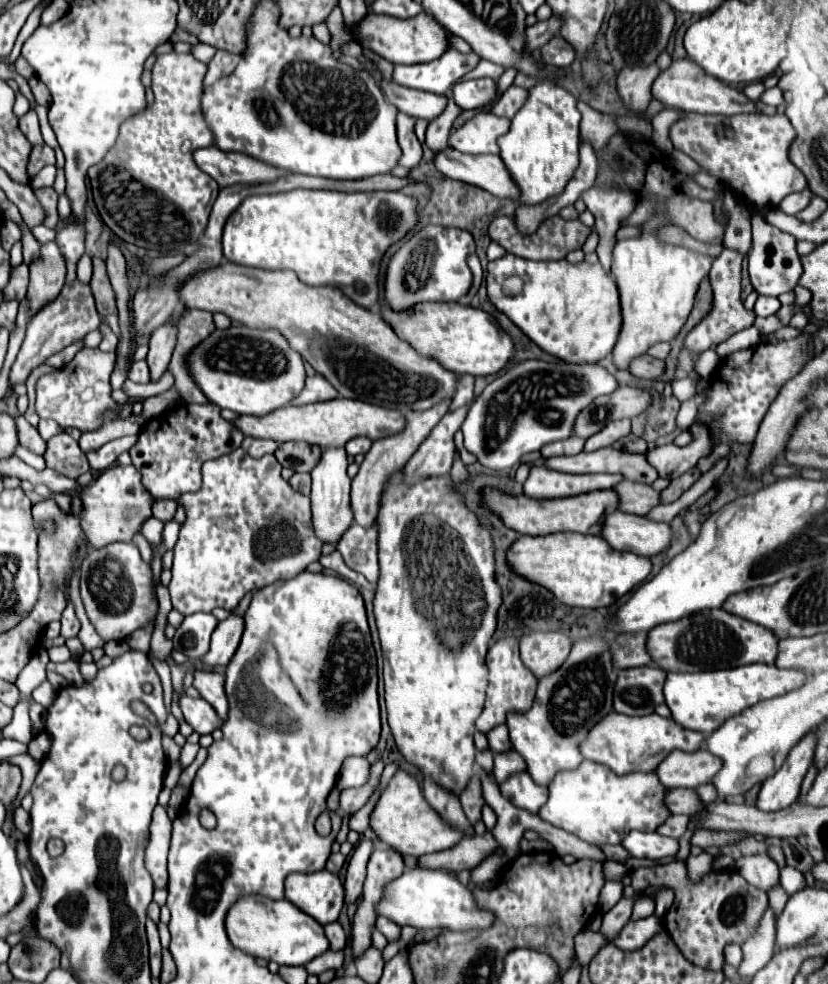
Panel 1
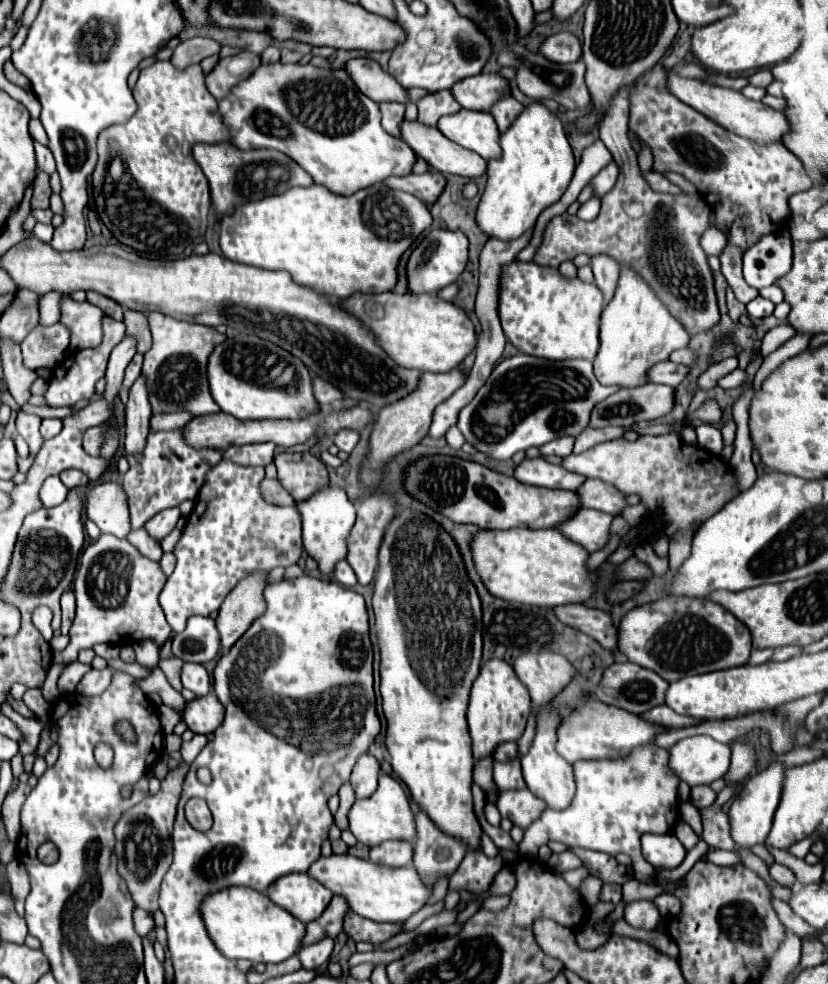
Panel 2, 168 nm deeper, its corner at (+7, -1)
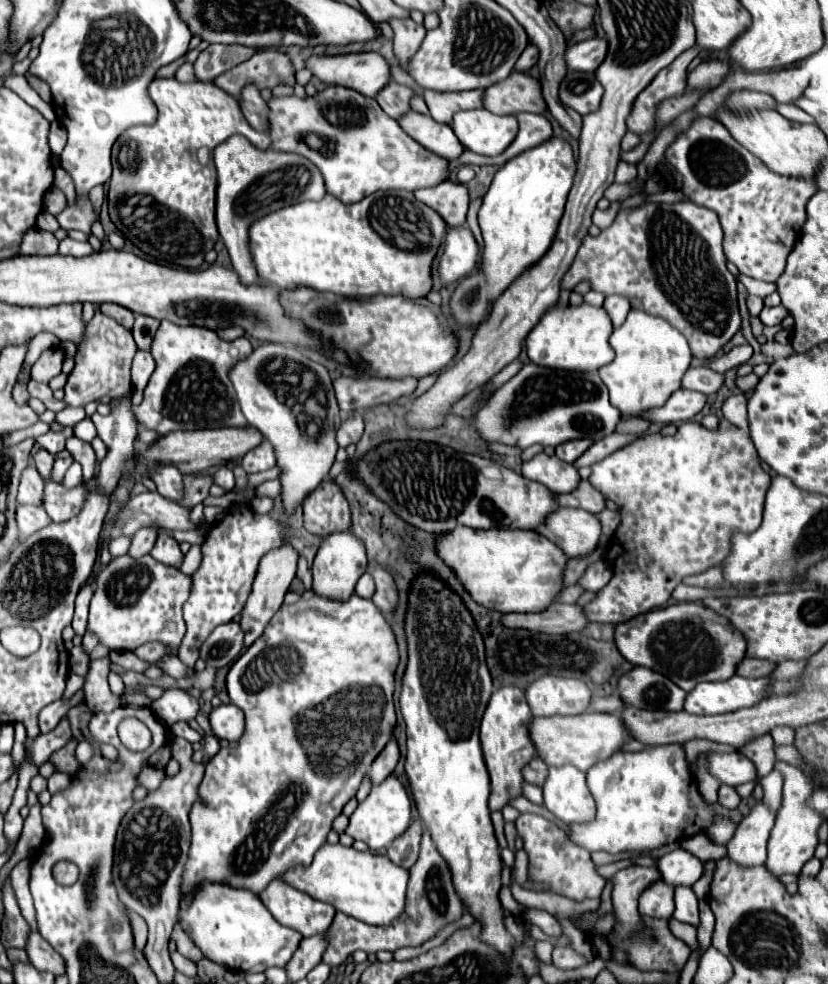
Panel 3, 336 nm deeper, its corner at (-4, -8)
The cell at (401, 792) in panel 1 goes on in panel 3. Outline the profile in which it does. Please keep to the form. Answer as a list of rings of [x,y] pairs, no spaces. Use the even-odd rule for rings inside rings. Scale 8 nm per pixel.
[[[389,775],[379,787],[371,789],[369,797],[363,803],[359,803],[355,813],[349,817],[349,827],[345,833],[351,835],[353,839],[365,841],[371,851],[379,851],[379,849],[389,847],[393,843],[393,839],[403,835],[403,831],[407,831],[409,825],[411,825],[409,795],[407,795],[405,787],[401,785],[401,781],[393,775]]]

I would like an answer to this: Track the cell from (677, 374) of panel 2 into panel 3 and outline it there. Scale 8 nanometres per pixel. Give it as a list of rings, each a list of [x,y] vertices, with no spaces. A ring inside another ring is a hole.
[[[693,365],[687,369],[687,373],[681,379],[681,387],[683,389],[691,389],[691,391],[699,391],[705,395],[715,393],[723,383],[723,375],[703,367],[703,365]]]

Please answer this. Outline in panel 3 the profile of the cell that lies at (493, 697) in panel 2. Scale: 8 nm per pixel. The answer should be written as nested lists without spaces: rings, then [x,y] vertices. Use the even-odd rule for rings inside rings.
[[[511,685],[501,687],[491,695],[485,715],[481,719],[481,747],[491,777],[491,795],[489,795],[491,811],[503,809],[509,799],[521,795],[521,783],[523,783],[521,769],[535,755],[535,745],[531,743],[531,735],[529,735],[531,719],[533,719],[531,707],[527,703],[525,693],[519,687],[511,687]]]

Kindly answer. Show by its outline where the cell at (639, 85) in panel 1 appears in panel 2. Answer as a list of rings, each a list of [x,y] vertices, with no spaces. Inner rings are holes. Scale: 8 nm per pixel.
[[[622,88],[612,98],[610,108],[600,124],[600,138],[606,144],[606,148],[612,152],[612,158],[620,168],[616,188],[612,188],[612,192],[608,192],[608,196],[602,196],[600,214],[592,222],[582,222],[578,216],[570,216],[570,214],[552,218],[544,232],[542,246],[538,248],[538,252],[534,256],[534,262],[540,266],[558,268],[562,262],[572,260],[578,254],[586,254],[590,258],[598,256],[598,254],[612,256],[620,266],[628,264],[628,268],[632,268],[638,276],[644,278],[644,282],[656,292],[656,296],[660,296],[660,300],[664,302],[668,312],[672,312],[672,316],[676,316],[676,320],[680,320],[680,324],[684,326],[684,330],[690,336],[710,330],[712,326],[716,326],[720,322],[720,310],[718,310],[718,300],[716,300],[716,290],[714,290],[714,274],[712,274],[712,270],[708,266],[708,258],[700,246],[700,236],[710,228],[708,204],[698,194],[672,196],[672,194],[658,194],[658,192],[650,190],[650,186],[646,184],[646,180],[638,168],[636,152],[632,150],[632,144],[628,140],[628,88]],[[632,202],[638,202],[644,206],[644,214],[640,218],[632,218],[626,212],[626,206]]]

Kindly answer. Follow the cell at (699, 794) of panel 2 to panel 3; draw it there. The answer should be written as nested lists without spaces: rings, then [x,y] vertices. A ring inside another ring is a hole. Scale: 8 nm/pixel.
[[[721,785],[719,787],[719,805],[723,805],[725,809],[737,809],[737,805],[739,805],[739,795],[735,793],[735,789],[733,787],[729,787],[729,785]]]

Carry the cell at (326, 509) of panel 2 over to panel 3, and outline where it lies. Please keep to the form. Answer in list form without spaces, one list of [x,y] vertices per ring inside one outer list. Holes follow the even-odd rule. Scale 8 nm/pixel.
[[[335,531],[321,541],[321,547],[315,555],[311,573],[313,573],[313,591],[329,599],[347,599],[355,591],[357,579],[367,571],[367,551],[365,543],[353,531]]]

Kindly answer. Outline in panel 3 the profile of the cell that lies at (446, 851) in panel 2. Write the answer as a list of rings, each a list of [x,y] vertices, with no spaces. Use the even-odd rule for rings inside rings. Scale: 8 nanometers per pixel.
[[[429,831],[423,833],[419,859],[415,867],[411,867],[409,871],[411,871],[411,879],[409,879],[409,889],[407,889],[407,915],[391,923],[391,927],[375,927],[363,921],[353,921],[345,913],[337,913],[329,929],[331,943],[327,947],[327,955],[323,955],[323,961],[327,961],[331,967],[337,967],[357,949],[363,949],[367,953],[377,953],[377,951],[397,951],[401,947],[419,947],[427,939],[435,937],[435,933],[443,925],[453,923],[461,917],[463,901],[455,891],[451,869],[447,861],[441,857],[441,853],[437,851]]]

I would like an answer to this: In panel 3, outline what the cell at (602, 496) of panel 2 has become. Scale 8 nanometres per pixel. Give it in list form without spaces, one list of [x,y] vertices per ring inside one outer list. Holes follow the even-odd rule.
[[[581,481],[577,491],[571,491],[567,495],[557,495],[559,507],[579,507],[589,513],[601,513],[607,507],[607,497],[597,491],[589,481]]]

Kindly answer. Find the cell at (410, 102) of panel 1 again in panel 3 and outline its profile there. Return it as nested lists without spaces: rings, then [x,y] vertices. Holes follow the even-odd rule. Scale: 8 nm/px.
[[[379,53],[311,57],[307,69],[325,83],[355,89],[365,97],[377,97],[391,83],[389,65]]]

